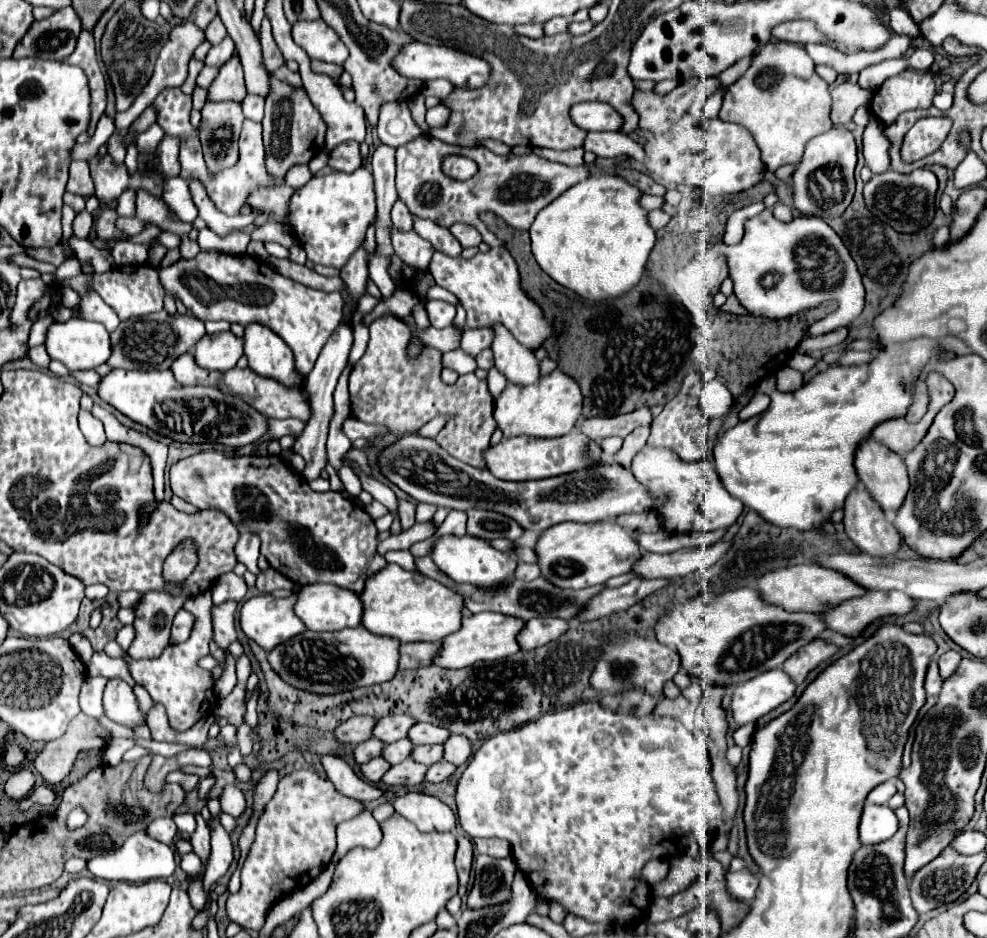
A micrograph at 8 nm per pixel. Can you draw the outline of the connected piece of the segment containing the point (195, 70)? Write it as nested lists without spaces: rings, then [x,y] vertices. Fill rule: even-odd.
[[[190,60],[188,64],[188,77],[183,85],[180,87],[181,90],[188,95],[191,95],[193,92],[193,86],[196,84],[196,78],[199,74],[199,70],[203,68],[203,62],[197,62],[197,60]],[[187,88],[187,92],[185,92]]]

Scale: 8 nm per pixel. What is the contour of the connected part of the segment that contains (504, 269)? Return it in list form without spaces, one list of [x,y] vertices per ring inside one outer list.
[[[491,248],[485,254],[477,252],[469,260],[461,256],[451,258],[443,252],[435,252],[429,270],[439,286],[447,288],[461,300],[467,312],[467,328],[485,328],[499,322],[515,336],[517,342],[527,348],[537,348],[543,340],[555,334],[549,320],[543,318],[541,308],[521,290],[517,264],[505,248]]]

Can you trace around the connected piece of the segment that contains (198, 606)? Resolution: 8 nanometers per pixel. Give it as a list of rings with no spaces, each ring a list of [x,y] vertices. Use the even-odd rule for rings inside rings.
[[[201,592],[185,602],[185,608],[195,616],[195,626],[191,630],[189,640],[181,644],[171,644],[163,650],[163,654],[155,660],[129,660],[129,670],[137,684],[141,684],[155,702],[163,704],[169,716],[169,726],[173,730],[189,730],[197,720],[211,714],[217,706],[217,696],[213,690],[213,676],[211,672],[197,666],[197,660],[209,654],[209,640],[213,638],[213,622],[211,622],[211,594]],[[205,702],[205,712],[203,712]]]

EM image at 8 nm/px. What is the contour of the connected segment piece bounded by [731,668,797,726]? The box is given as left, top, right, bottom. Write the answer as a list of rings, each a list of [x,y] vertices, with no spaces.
[[[773,668],[745,684],[739,684],[731,702],[735,722],[739,726],[755,724],[761,716],[789,700],[795,694],[795,688],[793,680],[781,668]]]

